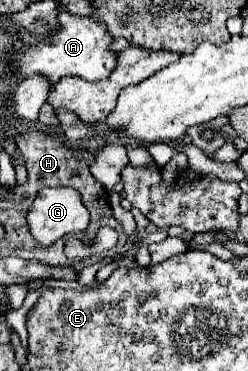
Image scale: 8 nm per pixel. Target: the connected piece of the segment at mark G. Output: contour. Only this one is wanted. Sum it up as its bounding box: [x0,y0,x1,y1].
[28,188,88,246]

